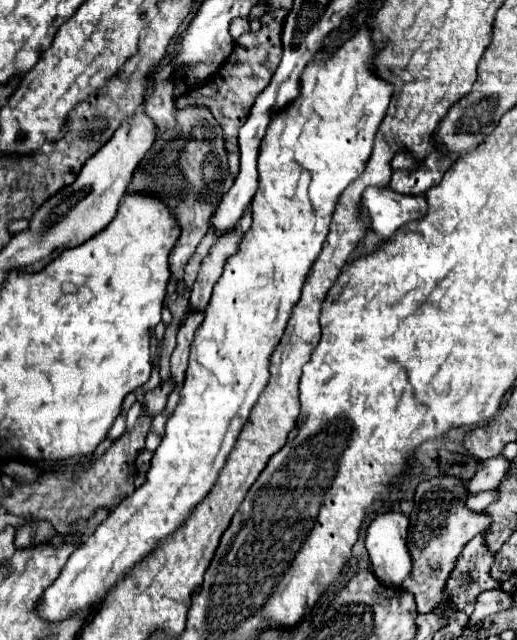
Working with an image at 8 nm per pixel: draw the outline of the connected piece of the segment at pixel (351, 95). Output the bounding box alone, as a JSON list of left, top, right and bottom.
[36,16,394,624]

